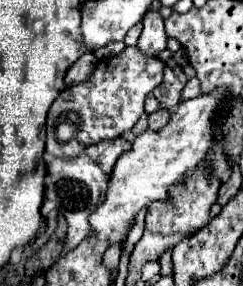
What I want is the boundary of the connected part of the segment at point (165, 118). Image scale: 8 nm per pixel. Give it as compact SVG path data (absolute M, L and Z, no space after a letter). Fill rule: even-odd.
M157 110L149 114L149 130L161 130L169 122L169 112L167 110Z

